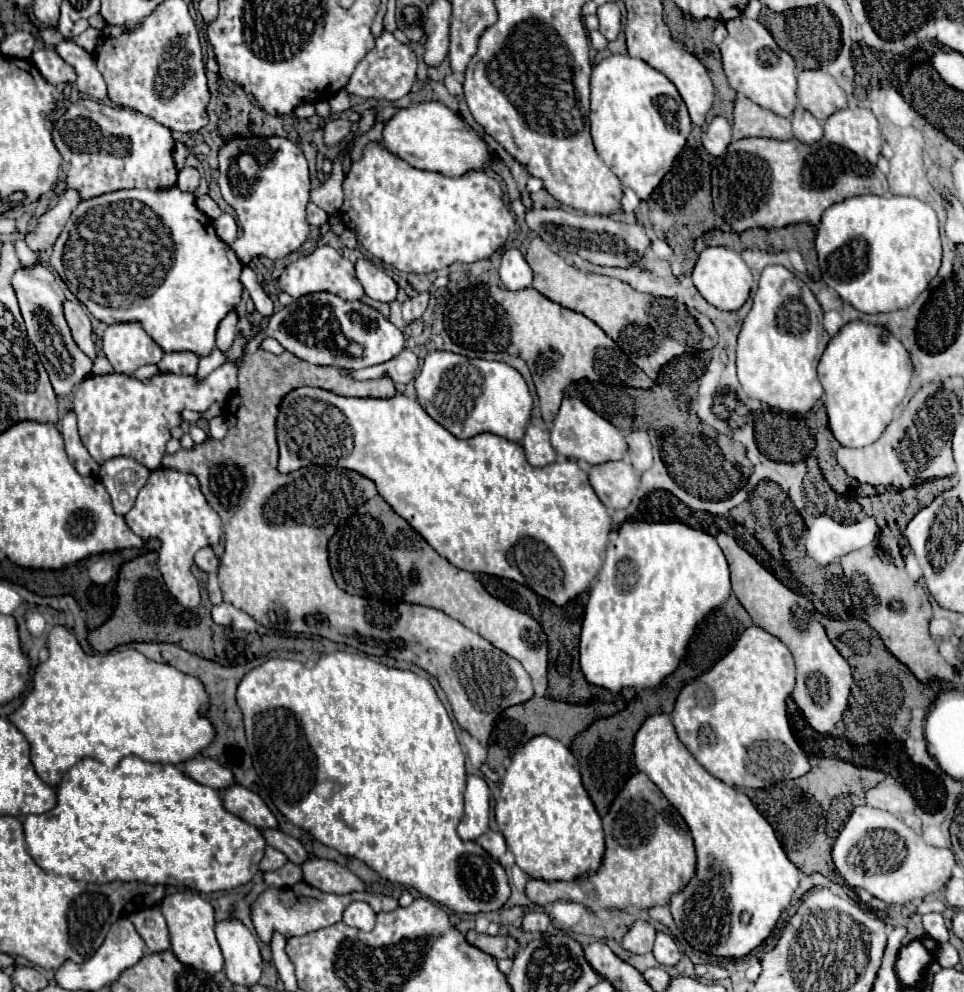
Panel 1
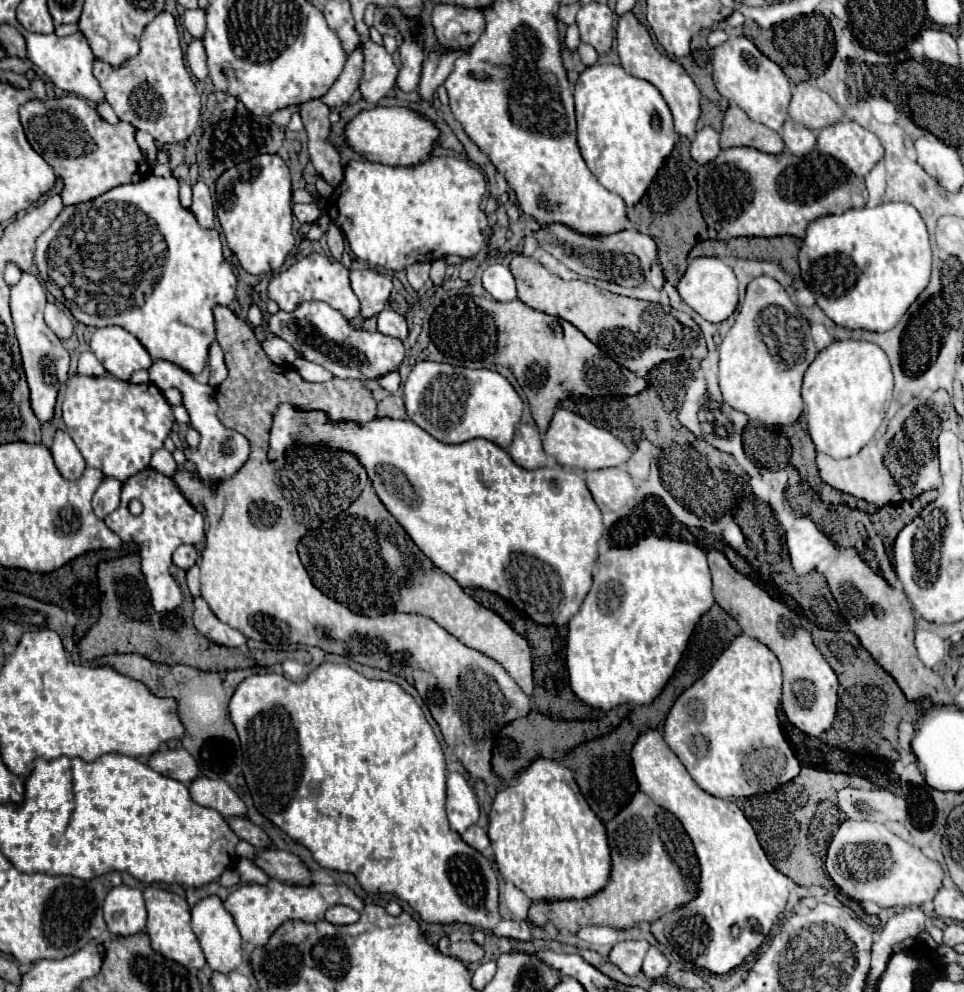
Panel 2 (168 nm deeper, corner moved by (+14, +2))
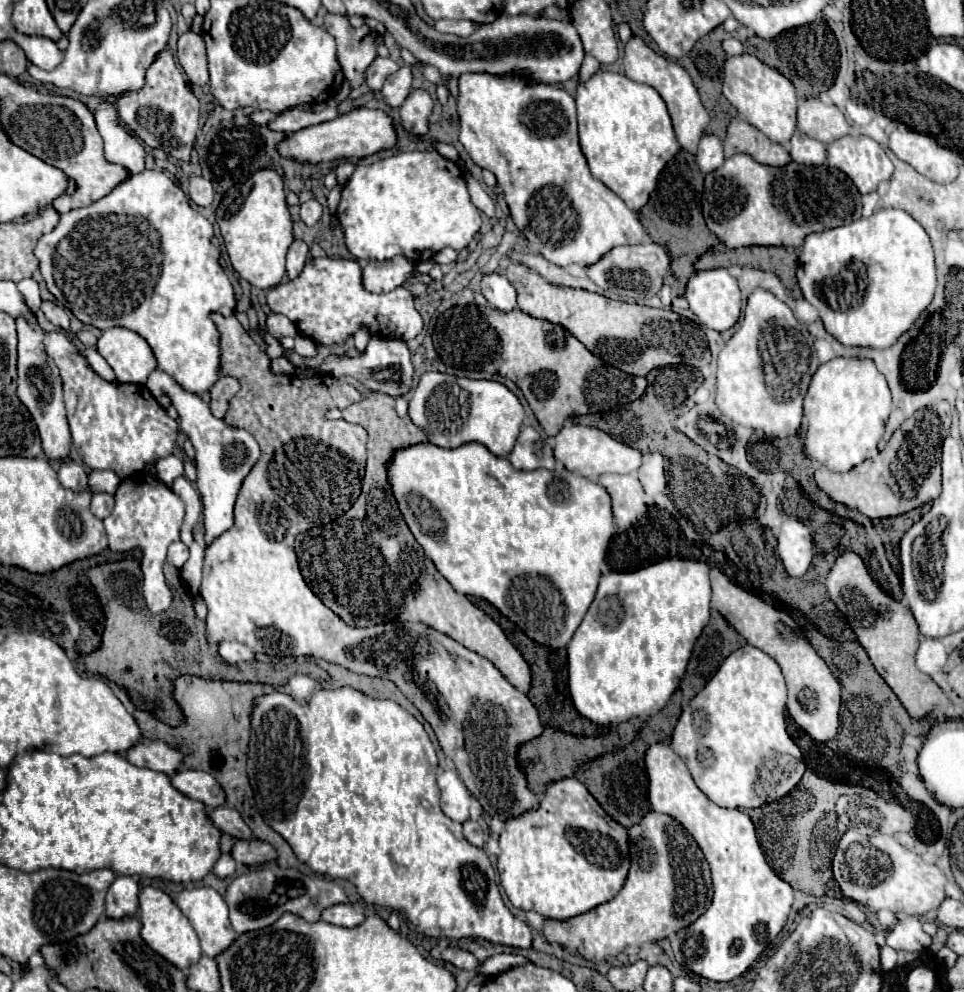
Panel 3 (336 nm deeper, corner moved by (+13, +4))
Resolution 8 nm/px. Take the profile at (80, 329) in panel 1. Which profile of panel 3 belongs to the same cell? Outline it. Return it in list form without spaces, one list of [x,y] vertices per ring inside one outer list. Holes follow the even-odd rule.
[[[42,301],[40,311],[46,315],[46,319],[48,319],[54,327],[64,329],[64,331],[70,329],[70,319],[68,319],[66,311],[64,311],[60,305],[56,305],[56,303],[52,303],[52,301]]]

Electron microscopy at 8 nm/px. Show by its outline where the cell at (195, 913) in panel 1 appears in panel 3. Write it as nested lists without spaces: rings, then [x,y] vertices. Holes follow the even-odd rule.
[[[144,887],[138,895],[140,905],[138,905],[138,917],[142,921],[142,929],[140,929],[140,937],[144,939],[144,943],[156,951],[158,955],[162,955],[166,961],[174,963],[174,967],[186,971],[190,965],[194,965],[200,957],[200,943],[198,943],[198,935],[194,933],[192,925],[188,923],[188,919],[182,915],[182,911],[174,905],[174,901],[170,899],[170,895],[166,895],[164,891],[156,889],[156,887]]]

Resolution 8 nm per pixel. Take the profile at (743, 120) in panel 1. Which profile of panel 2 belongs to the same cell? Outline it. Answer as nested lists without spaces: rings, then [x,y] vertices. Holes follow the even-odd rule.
[[[729,105],[725,119],[723,119],[723,131],[721,131],[721,147],[737,147],[747,145],[755,147],[765,153],[781,153],[785,149],[785,143],[779,135],[779,131],[773,131],[753,119],[745,111],[741,111],[737,105]]]

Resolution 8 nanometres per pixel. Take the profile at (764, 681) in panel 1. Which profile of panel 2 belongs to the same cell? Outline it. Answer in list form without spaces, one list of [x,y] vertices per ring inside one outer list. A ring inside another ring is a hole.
[[[739,635],[721,653],[721,657],[717,657],[711,669],[677,697],[663,725],[665,743],[681,759],[681,763],[695,779],[695,783],[715,797],[723,799],[751,797],[763,791],[771,791],[777,785],[791,781],[801,771],[797,757],[793,755],[779,727],[777,719],[779,701],[781,701],[781,665],[775,653],[761,641],[749,635]]]

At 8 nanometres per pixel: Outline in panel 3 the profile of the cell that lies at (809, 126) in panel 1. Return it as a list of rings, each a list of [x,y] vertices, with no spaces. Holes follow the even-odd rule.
[[[796,131],[788,143],[788,151],[796,163],[802,165],[824,165],[826,161],[826,145],[810,139],[808,135]]]

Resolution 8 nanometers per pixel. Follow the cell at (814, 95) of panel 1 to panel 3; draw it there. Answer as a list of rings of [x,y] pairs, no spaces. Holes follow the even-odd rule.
[[[814,97],[806,99],[798,107],[798,131],[830,145],[834,139],[848,135],[850,125],[838,107],[826,105],[818,97]]]

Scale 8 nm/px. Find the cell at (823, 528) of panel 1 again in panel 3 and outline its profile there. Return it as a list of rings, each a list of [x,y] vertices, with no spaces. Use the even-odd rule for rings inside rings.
[[[786,519],[778,531],[778,543],[776,543],[776,555],[782,559],[782,565],[790,577],[802,577],[814,557],[814,543],[808,527],[798,519]]]

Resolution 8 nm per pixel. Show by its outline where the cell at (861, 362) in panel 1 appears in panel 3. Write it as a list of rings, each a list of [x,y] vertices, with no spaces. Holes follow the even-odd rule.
[[[832,359],[824,365],[818,367],[818,371],[812,375],[810,389],[804,397],[804,417],[808,421],[806,429],[806,451],[808,457],[818,463],[828,467],[830,471],[846,473],[858,463],[866,461],[870,457],[870,451],[876,449],[878,441],[884,435],[884,427],[890,415],[890,389],[882,373],[874,367],[872,361],[868,359]]]

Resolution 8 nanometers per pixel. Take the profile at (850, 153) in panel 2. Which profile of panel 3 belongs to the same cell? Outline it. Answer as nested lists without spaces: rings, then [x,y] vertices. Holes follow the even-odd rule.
[[[846,135],[828,147],[828,165],[846,173],[862,195],[876,191],[882,181],[892,177],[892,161],[870,137]]]

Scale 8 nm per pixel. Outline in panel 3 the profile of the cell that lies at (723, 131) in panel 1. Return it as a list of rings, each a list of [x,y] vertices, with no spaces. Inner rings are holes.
[[[704,135],[700,139],[696,163],[702,173],[710,173],[710,171],[716,171],[718,167],[722,167],[722,163],[724,163],[722,141],[716,135]]]

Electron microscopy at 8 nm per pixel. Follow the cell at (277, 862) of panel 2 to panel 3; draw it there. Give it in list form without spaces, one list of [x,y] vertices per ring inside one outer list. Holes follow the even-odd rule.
[[[238,839],[232,845],[230,853],[234,861],[242,865],[260,865],[276,859],[276,849],[270,843],[264,843],[260,839]]]

